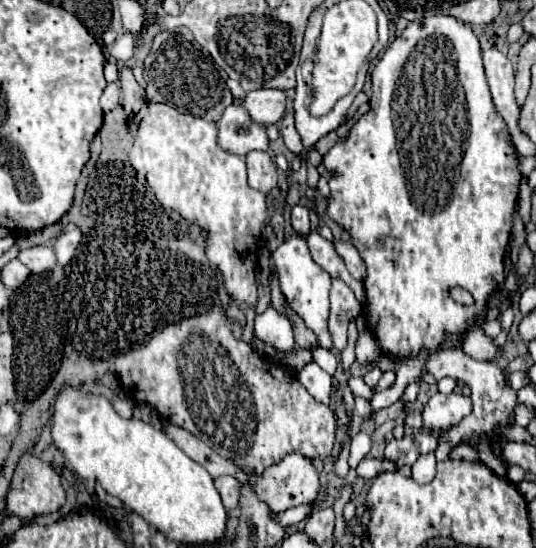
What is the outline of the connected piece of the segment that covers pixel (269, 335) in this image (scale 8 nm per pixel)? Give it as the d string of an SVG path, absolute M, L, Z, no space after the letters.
M269 306L263 314L255 316L253 320L253 334L255 338L273 344L281 352L289 352L295 346L293 328L285 314L279 314L273 306Z

